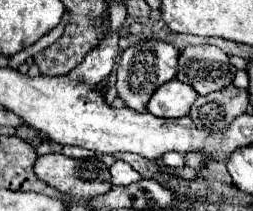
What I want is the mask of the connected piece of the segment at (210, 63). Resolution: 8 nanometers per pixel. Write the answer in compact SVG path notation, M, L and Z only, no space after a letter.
M187 46L179 56L177 80L193 86L199 96L229 86L237 68L217 46Z

